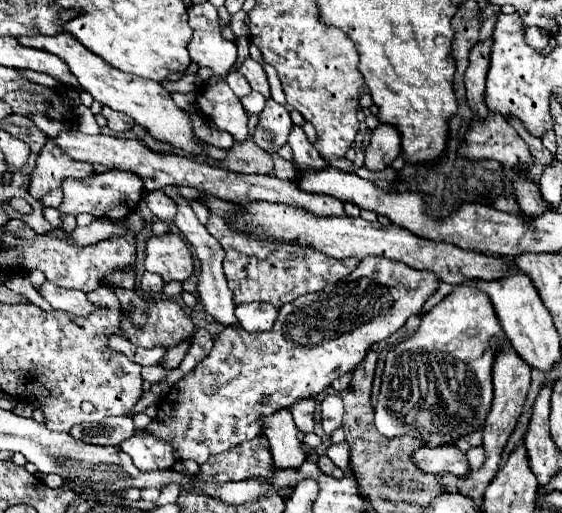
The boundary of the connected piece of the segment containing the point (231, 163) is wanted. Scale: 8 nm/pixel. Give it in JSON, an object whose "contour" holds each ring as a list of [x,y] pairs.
{"contour":[[[249,114],[249,136],[243,142],[235,142],[233,148],[227,150],[227,158],[217,162],[219,166],[239,172],[239,174],[271,174],[273,172],[273,160],[271,156],[255,144],[253,134],[257,126],[259,114]]]}

